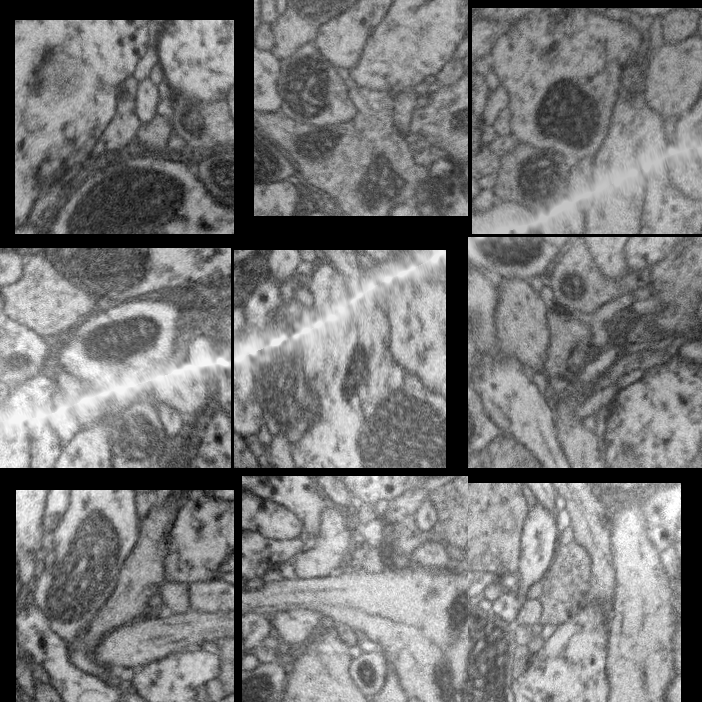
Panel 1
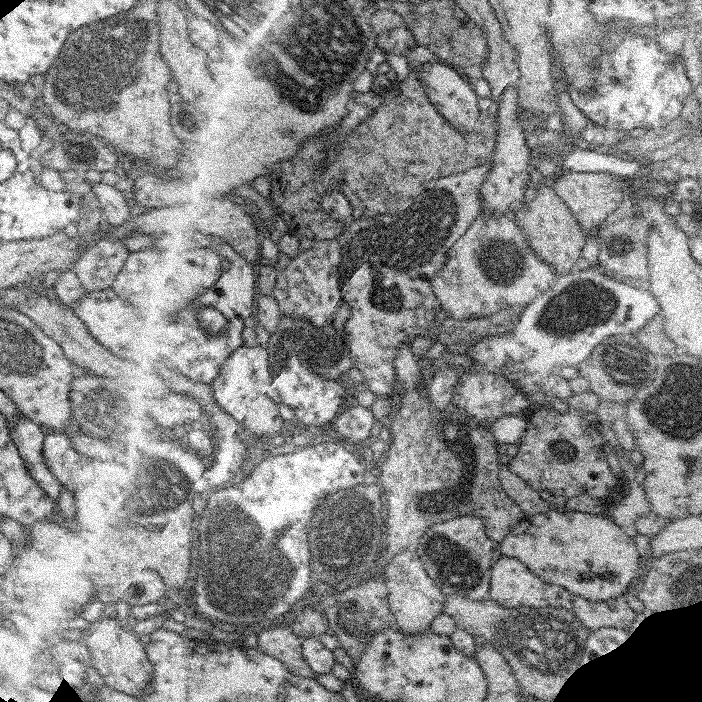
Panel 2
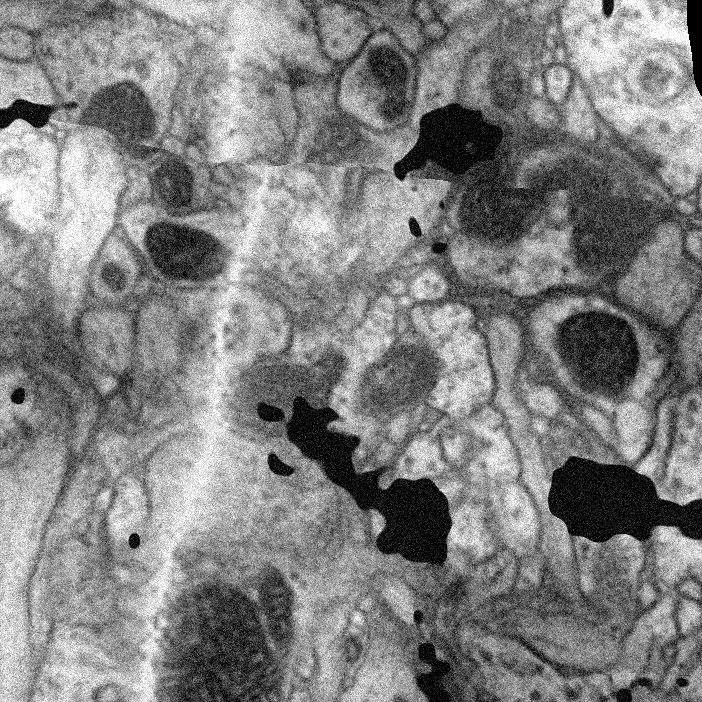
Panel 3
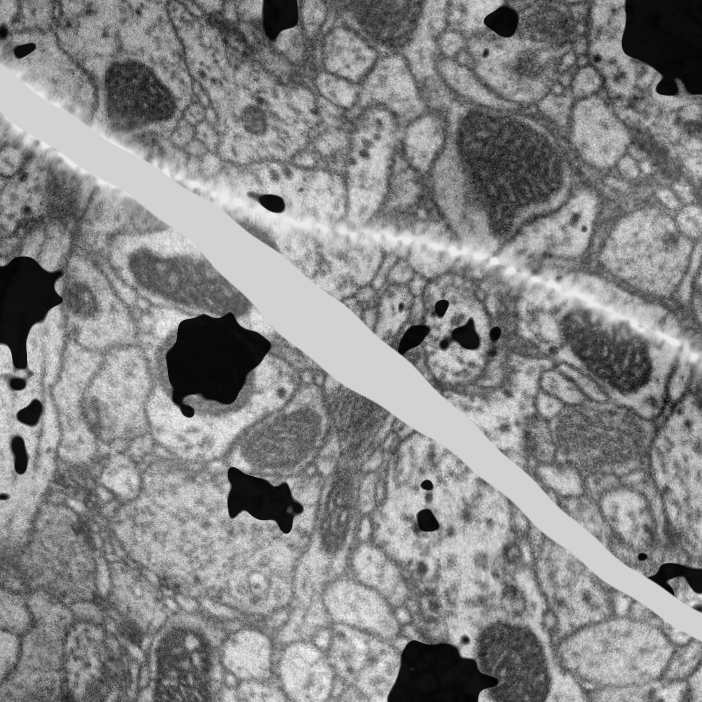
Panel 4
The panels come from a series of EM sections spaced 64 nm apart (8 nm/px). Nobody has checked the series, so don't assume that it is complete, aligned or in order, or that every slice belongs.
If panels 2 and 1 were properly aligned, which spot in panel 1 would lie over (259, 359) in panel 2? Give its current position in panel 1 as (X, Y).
(257, 418)

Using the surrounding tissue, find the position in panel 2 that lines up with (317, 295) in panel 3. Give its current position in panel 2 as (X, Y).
(440, 347)

